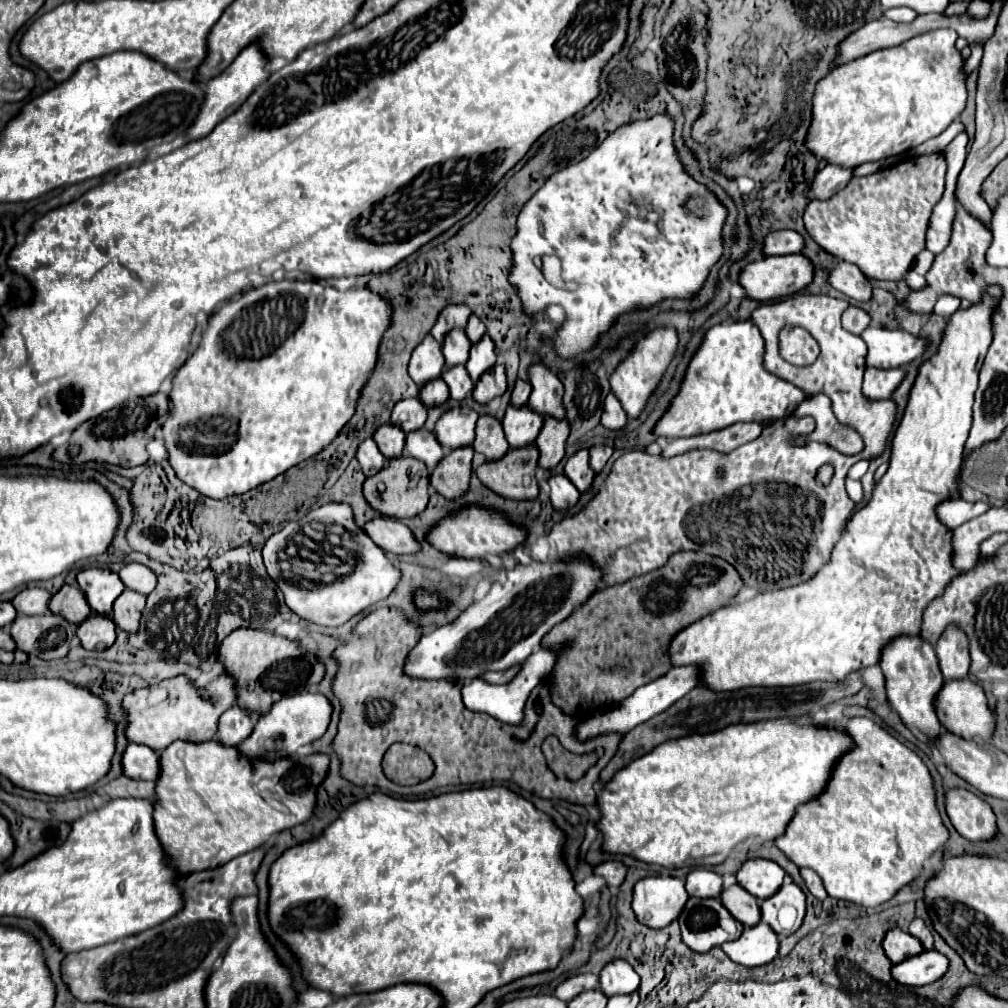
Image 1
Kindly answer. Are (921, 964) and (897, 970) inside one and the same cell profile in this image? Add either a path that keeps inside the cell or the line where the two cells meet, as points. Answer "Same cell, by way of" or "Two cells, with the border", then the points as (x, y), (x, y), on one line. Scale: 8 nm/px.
Same cell, by way of (909, 970)

